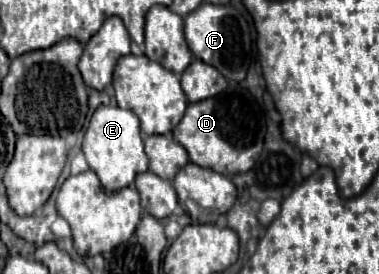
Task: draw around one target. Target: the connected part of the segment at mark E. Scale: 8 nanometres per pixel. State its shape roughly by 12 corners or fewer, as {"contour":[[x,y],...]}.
{"contour":[[99,106],[83,154],[107,192],[145,172],[139,118]]}

